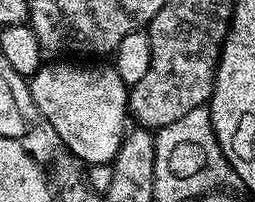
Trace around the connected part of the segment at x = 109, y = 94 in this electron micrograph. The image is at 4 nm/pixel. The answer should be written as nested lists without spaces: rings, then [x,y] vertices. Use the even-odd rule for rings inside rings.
[[[56,60],[60,61],[41,64],[30,79],[34,103],[77,161],[88,167],[108,165],[116,158],[122,136],[120,121],[112,113],[122,109],[122,99],[127,98],[129,86],[122,83],[111,64],[71,65],[68,62],[71,60]]]

